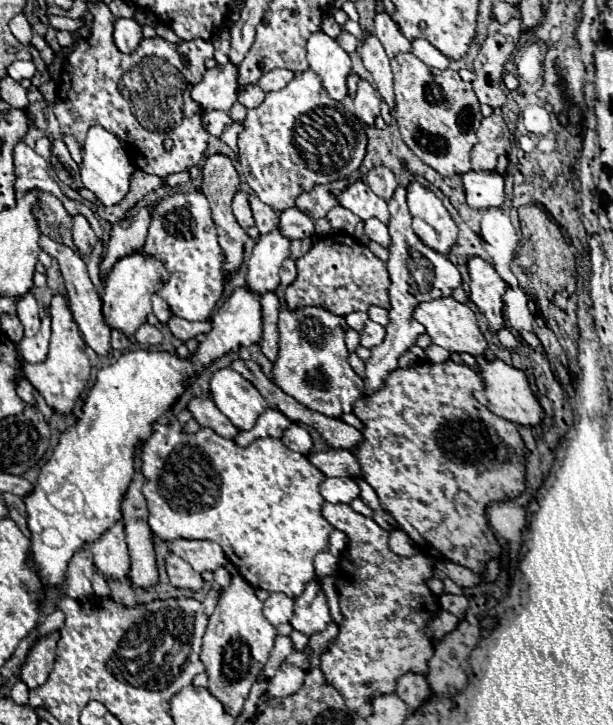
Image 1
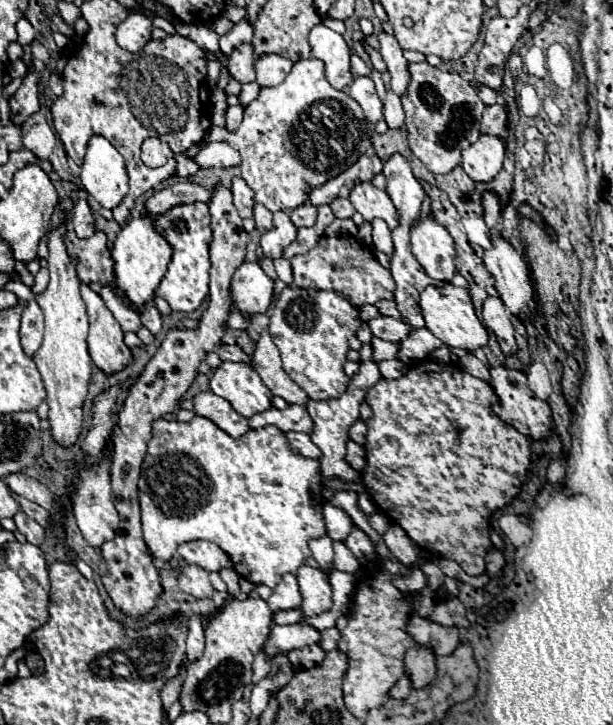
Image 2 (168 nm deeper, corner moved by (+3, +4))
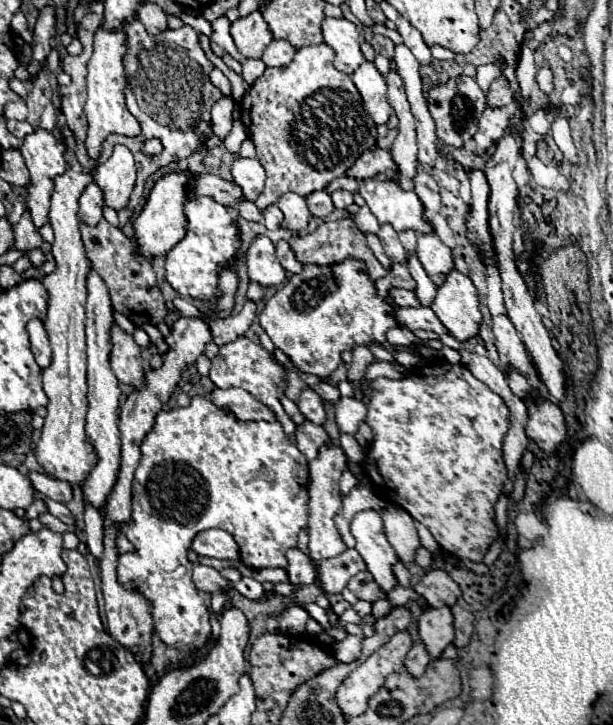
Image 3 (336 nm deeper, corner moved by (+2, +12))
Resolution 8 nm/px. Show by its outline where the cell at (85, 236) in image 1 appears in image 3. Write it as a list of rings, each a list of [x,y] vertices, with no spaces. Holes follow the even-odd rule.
[[[88,184],[84,194],[80,196],[80,220],[96,226],[102,220],[102,208],[104,208],[104,196],[102,196],[102,188],[98,188],[98,184]]]

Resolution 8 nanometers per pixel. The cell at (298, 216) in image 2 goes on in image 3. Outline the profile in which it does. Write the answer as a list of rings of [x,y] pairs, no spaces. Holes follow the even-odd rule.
[[[326,190],[312,192],[310,196],[306,196],[306,200],[308,200],[308,208],[310,208],[312,216],[328,216],[334,210],[332,198]]]

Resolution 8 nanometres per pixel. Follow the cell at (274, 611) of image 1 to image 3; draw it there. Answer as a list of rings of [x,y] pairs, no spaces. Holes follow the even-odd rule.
[[[290,548],[290,552],[286,552],[288,558],[288,576],[292,584],[314,584],[314,568],[310,564],[310,558],[298,548]]]

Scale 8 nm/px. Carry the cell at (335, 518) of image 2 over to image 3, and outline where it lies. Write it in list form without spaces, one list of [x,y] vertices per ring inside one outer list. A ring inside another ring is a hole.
[[[348,466],[342,470],[342,480],[340,480],[340,490],[342,490],[342,494],[346,496],[354,486],[358,484],[358,480],[354,478],[354,474],[348,470]]]

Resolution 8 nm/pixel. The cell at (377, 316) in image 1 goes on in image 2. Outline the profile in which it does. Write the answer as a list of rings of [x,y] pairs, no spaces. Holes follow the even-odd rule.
[[[379,300],[375,306],[377,306],[379,314],[383,314],[383,316],[391,316],[391,318],[399,318],[401,316],[399,310],[395,308],[395,302],[393,300]]]

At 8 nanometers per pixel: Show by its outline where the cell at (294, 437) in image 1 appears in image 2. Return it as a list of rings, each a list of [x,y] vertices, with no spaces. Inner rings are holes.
[[[285,432],[285,438],[287,438],[291,450],[295,450],[297,454],[301,454],[305,458],[313,458],[313,460],[321,458],[321,450],[313,444],[309,434],[305,434],[305,432]]]

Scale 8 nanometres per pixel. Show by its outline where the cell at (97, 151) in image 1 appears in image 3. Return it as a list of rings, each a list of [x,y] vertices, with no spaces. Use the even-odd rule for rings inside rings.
[[[116,146],[110,160],[94,168],[94,182],[104,190],[106,206],[114,210],[126,208],[134,190],[136,166],[134,156],[126,146]]]

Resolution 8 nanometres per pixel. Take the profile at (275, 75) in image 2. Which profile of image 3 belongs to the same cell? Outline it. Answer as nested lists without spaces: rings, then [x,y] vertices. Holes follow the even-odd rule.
[[[274,40],[274,42],[264,50],[262,60],[264,60],[266,66],[280,68],[280,66],[286,66],[286,64],[292,62],[294,52],[296,52],[296,48],[294,48],[290,42],[286,42],[286,40]]]

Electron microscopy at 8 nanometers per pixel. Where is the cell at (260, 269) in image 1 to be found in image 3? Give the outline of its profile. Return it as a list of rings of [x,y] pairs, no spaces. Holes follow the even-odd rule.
[[[286,192],[280,196],[278,200],[278,208],[284,212],[284,224],[282,228],[288,228],[288,230],[304,230],[308,226],[308,220],[310,220],[310,210],[308,210],[308,204],[306,204],[306,198],[304,196],[298,196],[294,192]]]

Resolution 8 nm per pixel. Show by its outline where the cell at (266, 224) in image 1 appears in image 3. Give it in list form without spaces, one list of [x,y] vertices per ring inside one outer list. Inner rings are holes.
[[[268,206],[264,210],[264,226],[268,230],[278,230],[282,226],[282,222],[284,222],[284,216],[282,216],[278,206]]]

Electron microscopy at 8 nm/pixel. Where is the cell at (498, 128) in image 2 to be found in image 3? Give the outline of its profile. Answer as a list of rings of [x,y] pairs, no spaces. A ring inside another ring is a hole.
[[[498,76],[488,90],[488,106],[494,108],[508,108],[514,104],[514,92],[510,88],[510,82],[504,76]]]

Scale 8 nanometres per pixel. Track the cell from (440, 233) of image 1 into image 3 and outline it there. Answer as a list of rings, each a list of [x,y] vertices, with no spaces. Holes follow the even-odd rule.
[[[418,234],[416,256],[436,286],[442,286],[448,272],[454,270],[452,252],[436,234]]]

